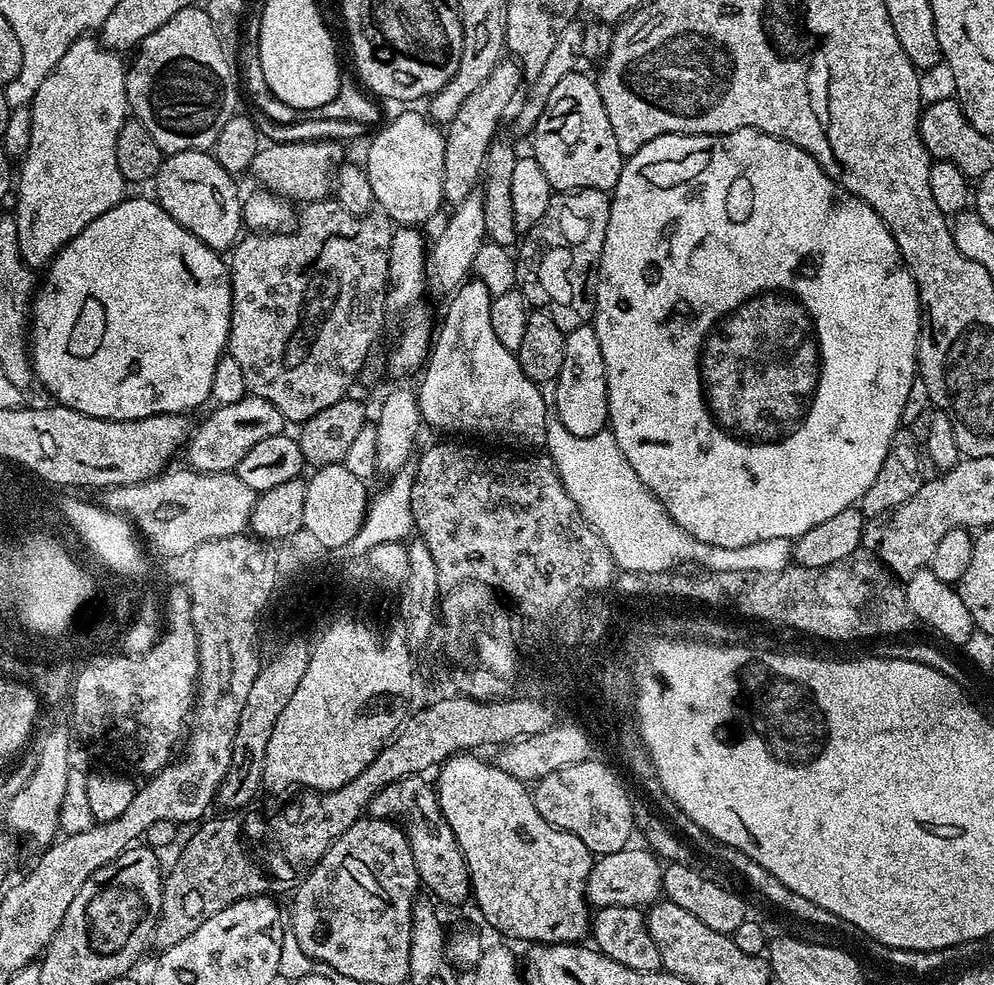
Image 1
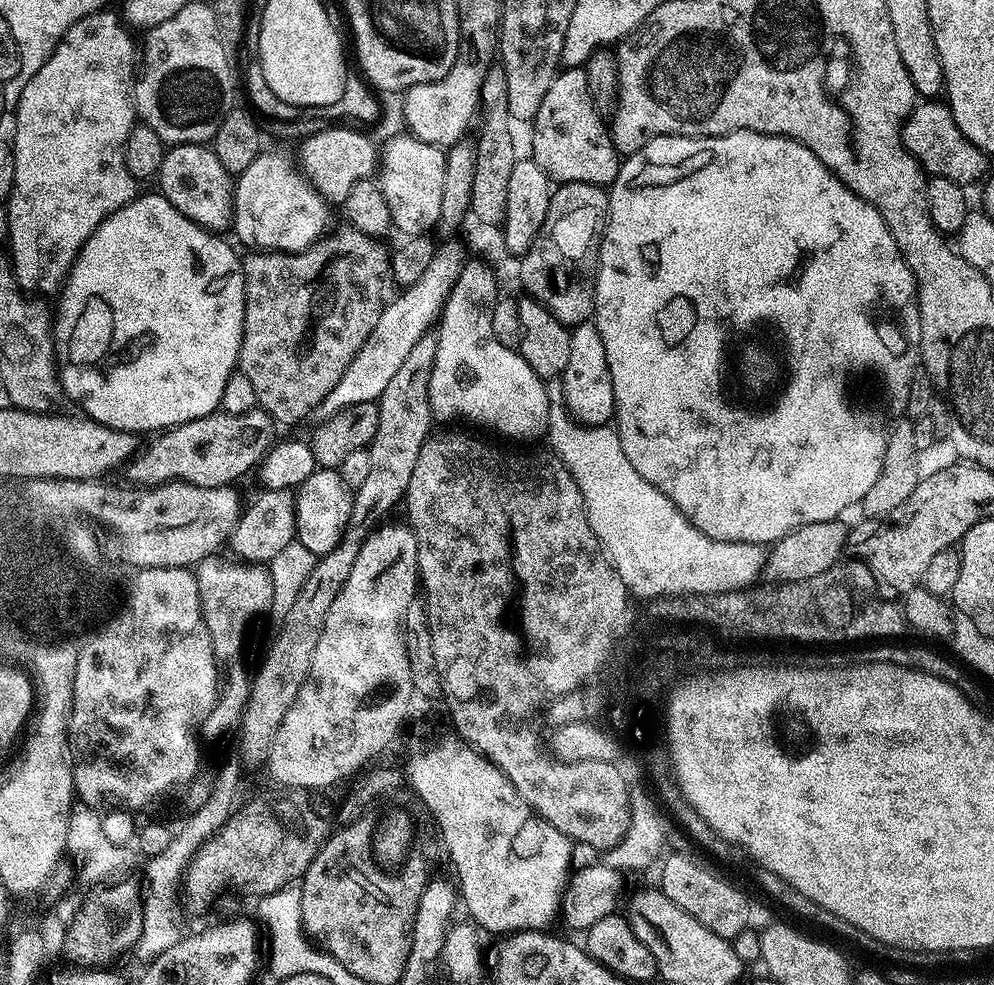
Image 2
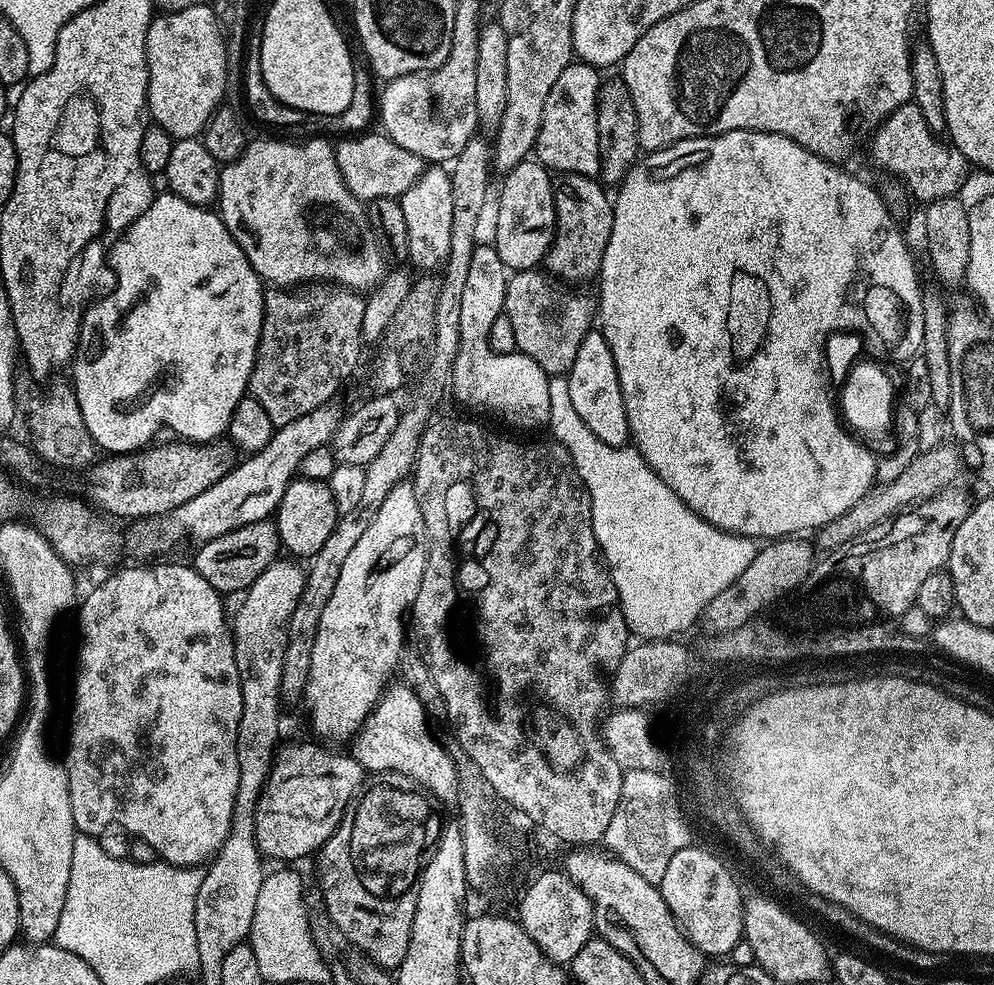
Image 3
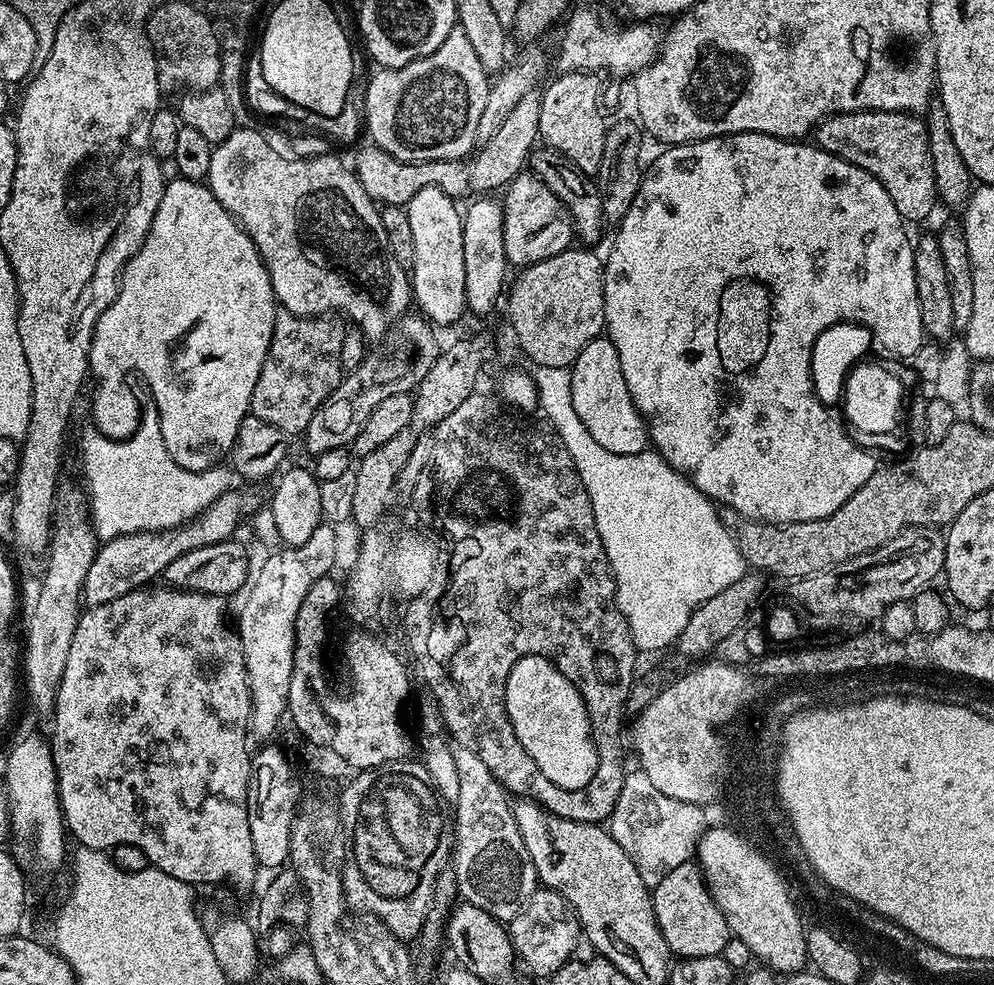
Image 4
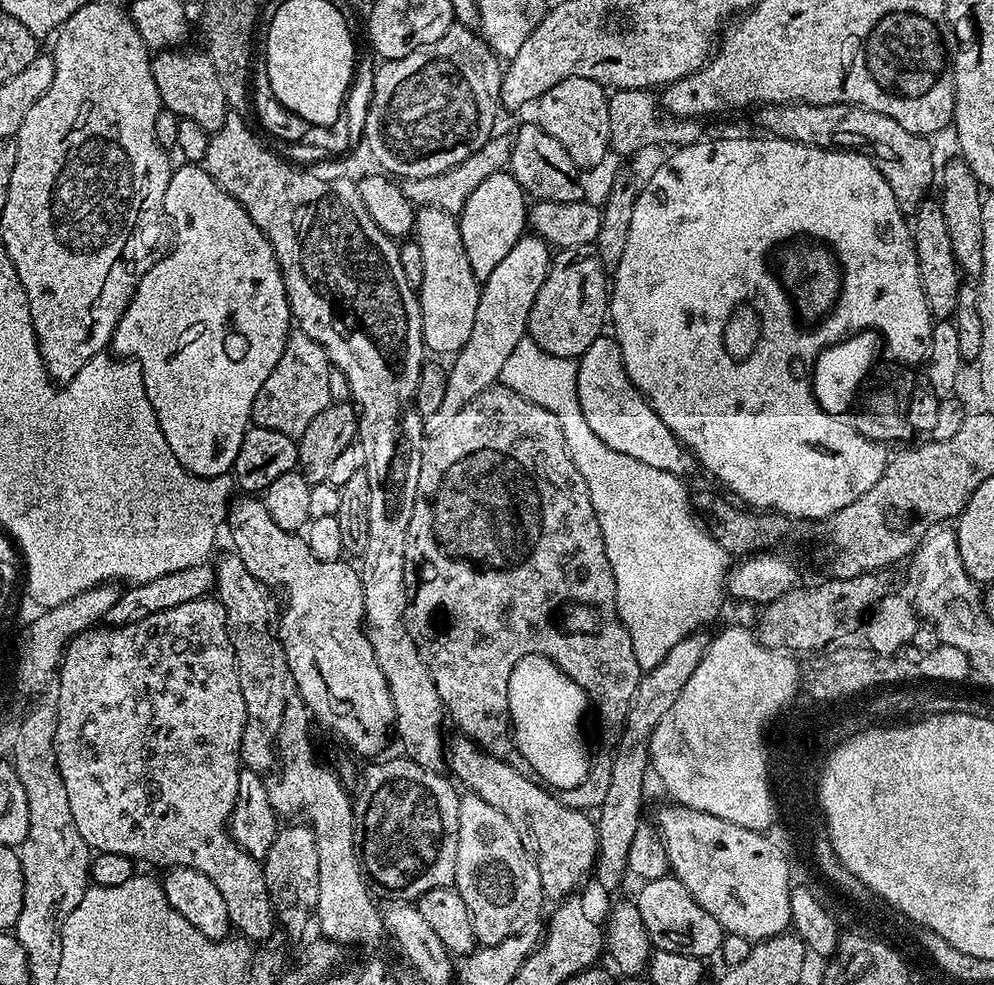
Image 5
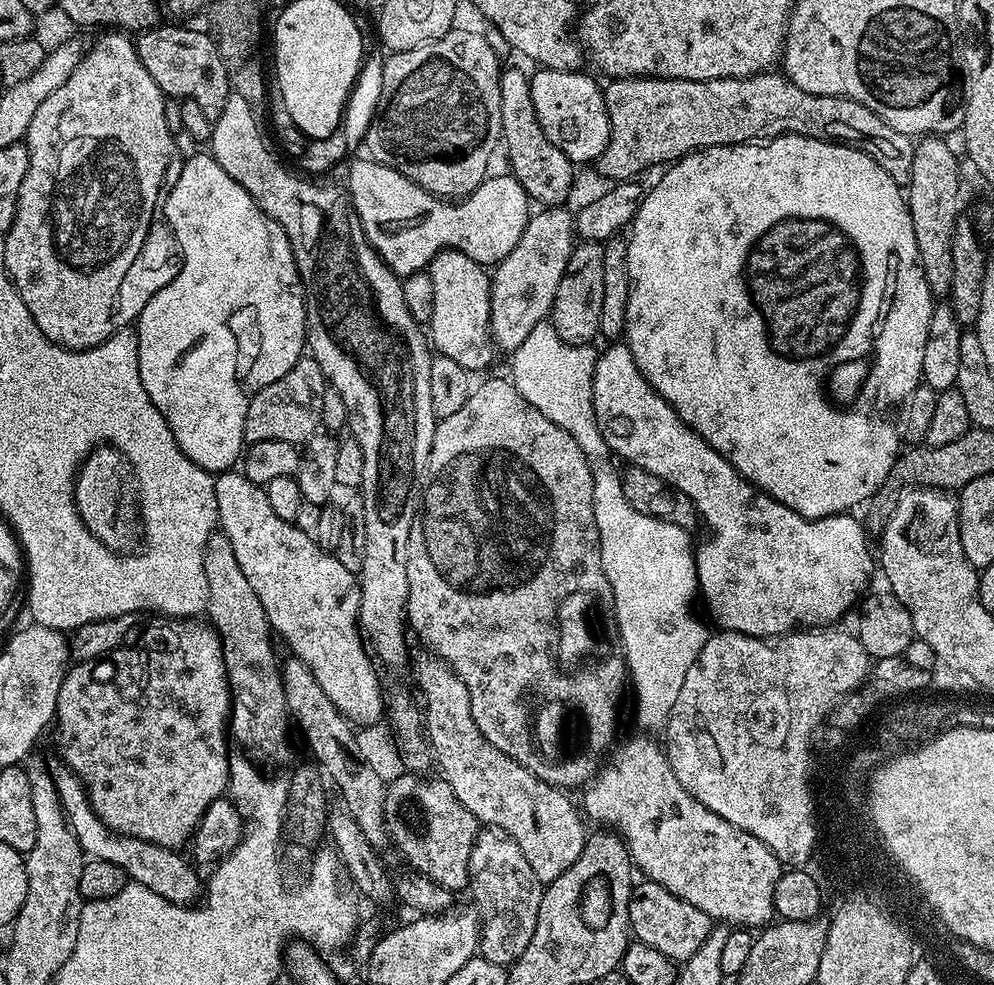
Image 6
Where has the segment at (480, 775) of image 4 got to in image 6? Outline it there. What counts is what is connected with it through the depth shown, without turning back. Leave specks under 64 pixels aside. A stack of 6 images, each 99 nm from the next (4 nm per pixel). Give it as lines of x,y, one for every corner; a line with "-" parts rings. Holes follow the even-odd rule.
480,830
470,850
468,888
480,921
479,955
494,964
515,964
526,946
530,946
530,938
534,938
538,906
542,906
545,889
530,862
526,862
526,854
522,854
518,842
499,830

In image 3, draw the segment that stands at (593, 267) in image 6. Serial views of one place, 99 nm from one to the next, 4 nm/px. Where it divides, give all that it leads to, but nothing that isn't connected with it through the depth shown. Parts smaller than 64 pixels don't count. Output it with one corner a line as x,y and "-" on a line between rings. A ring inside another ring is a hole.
547,271
512,272
506,286
502,315
510,320
514,330
516,351
538,362
551,378
565,375
570,366
574,366
582,338
594,328
594,300
584,290
573,290
567,283
549,276

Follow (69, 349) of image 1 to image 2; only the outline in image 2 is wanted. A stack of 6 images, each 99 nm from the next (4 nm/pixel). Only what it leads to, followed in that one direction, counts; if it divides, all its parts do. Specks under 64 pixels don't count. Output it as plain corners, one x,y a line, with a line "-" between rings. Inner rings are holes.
152,190
149,196
137,195
135,199
110,213
100,225
92,231
88,241
76,255
68,278
63,285
59,298
64,304
76,300
76,310
72,306
55,309
54,339
57,345
68,344
68,357
62,360
62,383
64,395
69,401
78,404
83,413
90,414
102,426
118,432
152,432
159,434
172,429
177,424
188,423
194,419
210,415
217,411
222,402
222,392
230,382
232,373
237,371
240,362
240,347
244,333
244,266
241,257
217,234
201,224
195,224
186,214
182,214
159,191

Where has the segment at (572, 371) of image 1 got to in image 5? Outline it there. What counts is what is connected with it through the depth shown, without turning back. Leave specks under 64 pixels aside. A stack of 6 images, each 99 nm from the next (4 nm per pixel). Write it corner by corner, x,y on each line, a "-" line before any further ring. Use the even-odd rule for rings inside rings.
602,334
578,358
576,365
578,374
578,402
582,406
582,415
586,418
586,426
610,446
610,450
624,452
630,458
638,458
638,462
646,462
646,466
658,466
658,470
673,472
681,478
694,468
694,457
680,439
673,434
654,414
648,400
630,382
622,362
620,343
611,335

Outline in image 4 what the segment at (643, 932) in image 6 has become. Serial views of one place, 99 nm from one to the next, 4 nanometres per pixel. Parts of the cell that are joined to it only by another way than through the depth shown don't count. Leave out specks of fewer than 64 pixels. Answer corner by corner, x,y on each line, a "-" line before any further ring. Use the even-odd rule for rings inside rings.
687,862
670,870
662,882
651,889
654,918
666,938
669,953
677,957
719,956
730,938
728,923
714,902
704,874
695,863

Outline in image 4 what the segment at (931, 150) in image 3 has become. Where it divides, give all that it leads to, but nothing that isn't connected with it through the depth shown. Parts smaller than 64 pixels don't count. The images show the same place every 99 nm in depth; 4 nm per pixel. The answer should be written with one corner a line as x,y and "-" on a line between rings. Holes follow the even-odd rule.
879,110
840,112
836,116
823,120
815,129
815,136
815,143
824,151
848,160
854,166
858,166
874,178
878,178
878,182
882,182
886,194
890,194
890,202
894,202
894,206
898,206
898,214
905,222
924,220
931,214
932,207
937,207
936,179
934,178
934,162
930,158
928,129
925,121
919,115

